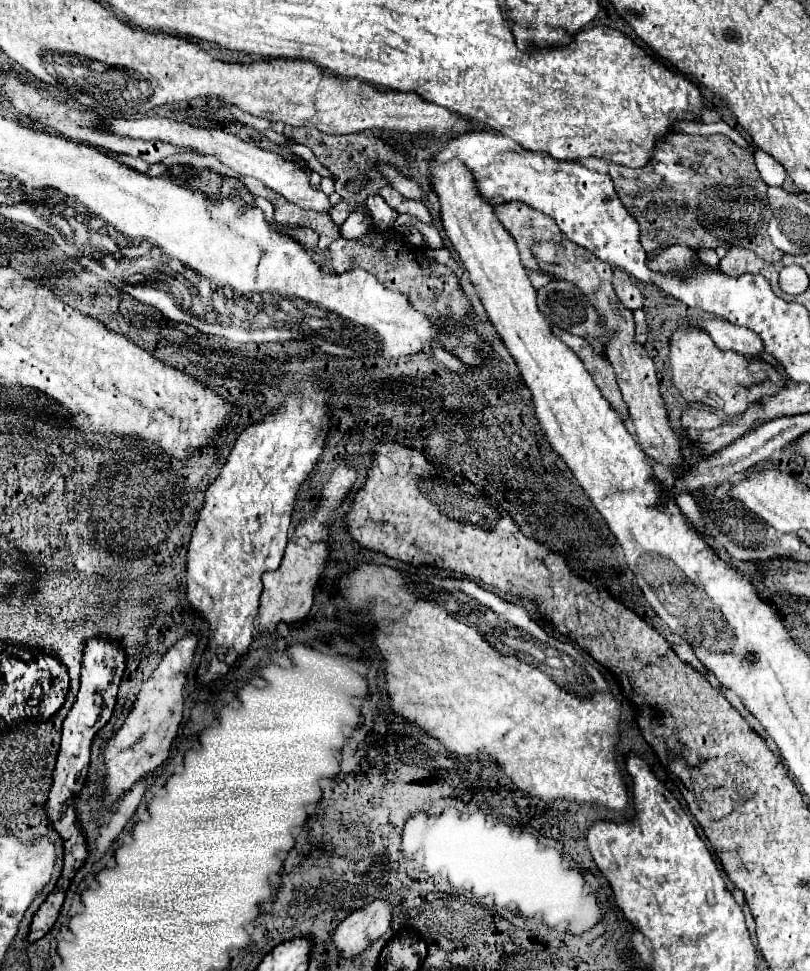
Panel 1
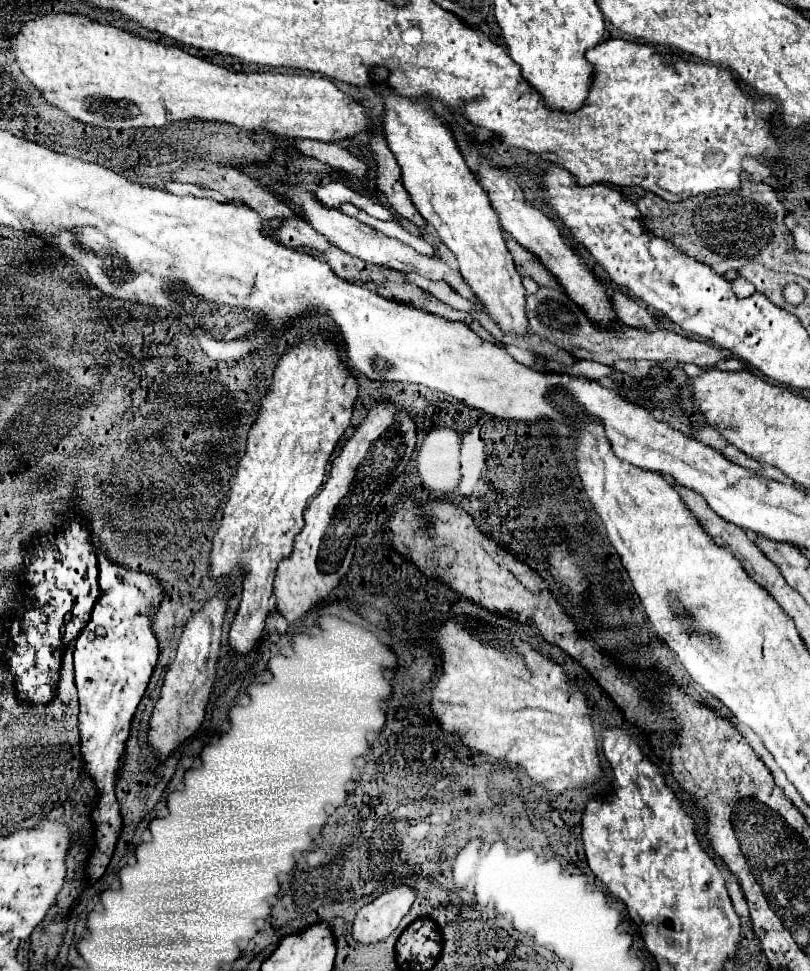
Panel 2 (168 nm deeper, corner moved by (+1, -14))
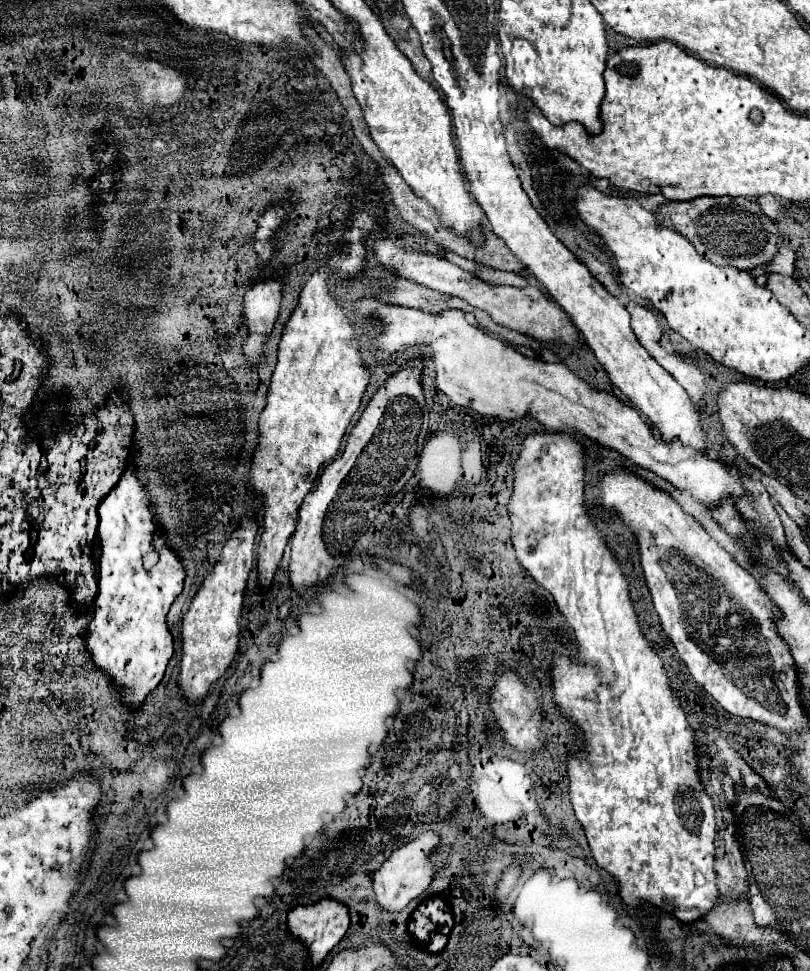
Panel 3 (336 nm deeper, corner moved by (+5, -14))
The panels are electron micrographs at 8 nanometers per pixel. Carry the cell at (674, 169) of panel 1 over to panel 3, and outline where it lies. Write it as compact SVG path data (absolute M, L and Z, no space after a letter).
M701 196L687 202L671 202L669 206L661 206L655 214L661 224L671 230L683 234L697 252L717 264L717 266L735 266L739 270L753 270L755 266L769 262L781 244L781 234L777 224L767 218L753 198L711 198Z

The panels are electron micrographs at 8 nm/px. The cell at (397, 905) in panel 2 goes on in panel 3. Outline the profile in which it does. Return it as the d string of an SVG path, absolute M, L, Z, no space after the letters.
M421 832L415 840L403 844L401 848L397 848L383 864L381 868L375 872L373 876L373 890L377 896L377 904L389 912L399 912L403 910L413 898L421 896L423 892L427 892L427 888L431 886L433 878L437 876L437 866L433 866L433 862L429 860L429 856L439 848L441 838L437 836L437 832Z

